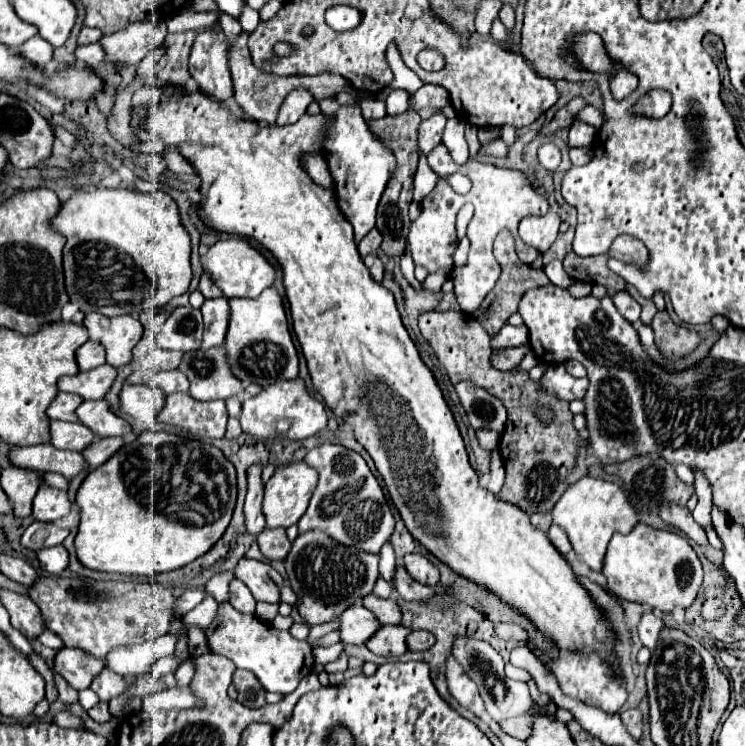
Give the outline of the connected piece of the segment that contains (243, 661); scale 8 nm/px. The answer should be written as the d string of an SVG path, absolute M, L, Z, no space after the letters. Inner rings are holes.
M227 601L219 605L215 621L207 629L203 629L203 633L213 653L219 653L229 661L233 661L237 669L251 671L265 687L265 691L275 691L281 695L291 693L293 689L297 689L303 675L313 669L315 663L311 645L307 641L299 641L289 631L279 631L271 623L265 623L255 615L239 613ZM305 661L307 661L307 669L305 669Z

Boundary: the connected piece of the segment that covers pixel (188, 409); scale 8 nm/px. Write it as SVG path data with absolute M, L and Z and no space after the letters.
M173 393L167 395L165 407L157 413L157 419L189 435L221 439L227 425L227 407L225 401L201 403L189 393Z

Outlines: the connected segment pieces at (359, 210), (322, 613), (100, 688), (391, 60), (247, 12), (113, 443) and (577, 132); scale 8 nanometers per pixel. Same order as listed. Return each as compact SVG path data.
M333 97L329 101L321 101L321 111L327 111L329 115L335 113L335 125L329 129L329 137L325 141L327 151L327 163L331 169L331 175L335 177L335 195L339 209L347 217L347 221L355 229L355 241L361 241L373 227L375 227L375 213L379 199L389 183L389 179L395 173L397 159L367 125L367 121L361 115L359 105L335 105Z
M307 531L293 541L293 549L285 559L291 589L297 595L297 611L305 623L317 625L339 619L343 609L357 603L373 591L377 581L379 557L363 553L355 547L335 543L321 531Z
M103 669L99 673L99 677L91 683L91 689L99 695L101 701L109 701L109 699L121 695L127 687L129 687L129 683L121 675L117 675L109 669Z
M391 43L391 45L387 47L387 63L389 63L389 67L391 67L393 75L395 75L389 91L391 91L391 89L407 89L409 95L413 95L413 93L421 87L421 79L415 75L415 71L411 71L411 69L403 63L401 53L399 53L399 49L397 49L395 43Z
M247 3L243 5L243 11L241 11L241 17L239 17L241 25L243 25L243 31L251 33L255 29L255 25L259 23L259 13L255 9L251 9Z
M107 437L107 439L97 439L93 441L93 445L89 445L87 449L81 451L85 463L95 469L97 465L103 465L119 447L123 445L121 437Z
M573 123L569 129L569 147L591 147L595 139L595 129L587 123Z

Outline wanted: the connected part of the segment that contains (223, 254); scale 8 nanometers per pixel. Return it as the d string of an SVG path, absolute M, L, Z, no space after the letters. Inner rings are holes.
M231 237L221 239L201 257L203 271L211 275L213 283L223 291L225 297L257 297L263 289L271 287L275 281L275 269L267 263L267 259L253 249L245 239Z

